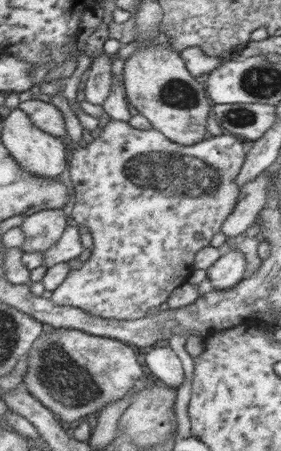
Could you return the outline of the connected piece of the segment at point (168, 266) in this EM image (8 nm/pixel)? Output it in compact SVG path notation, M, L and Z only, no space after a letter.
M109 121L90 135L87 147L75 151L66 174L76 201L72 216L91 231L93 250L79 269L71 268L63 283L53 290L53 302L79 307L87 313L117 320L134 320L167 302L171 292L188 281L196 253L209 246L215 234L237 208L240 187L236 177L246 159L240 138L223 133L194 145L178 145L155 129L140 131L128 122Z

